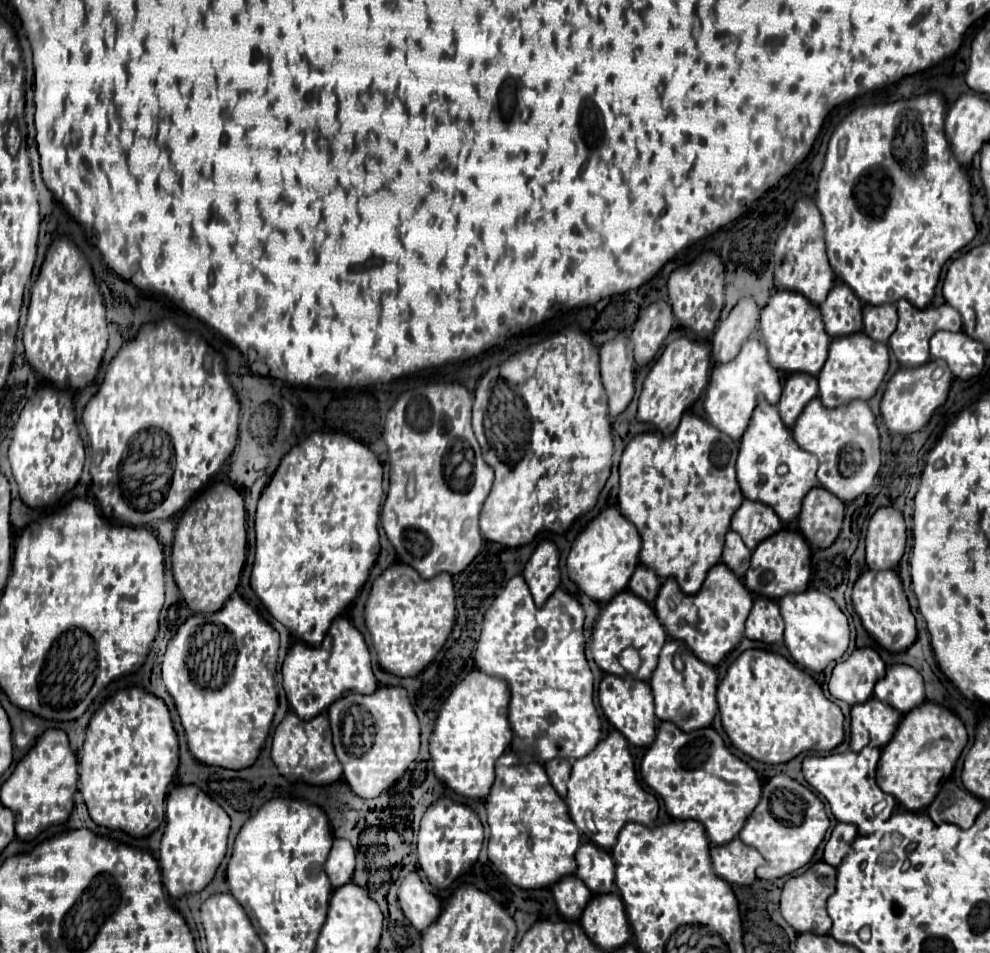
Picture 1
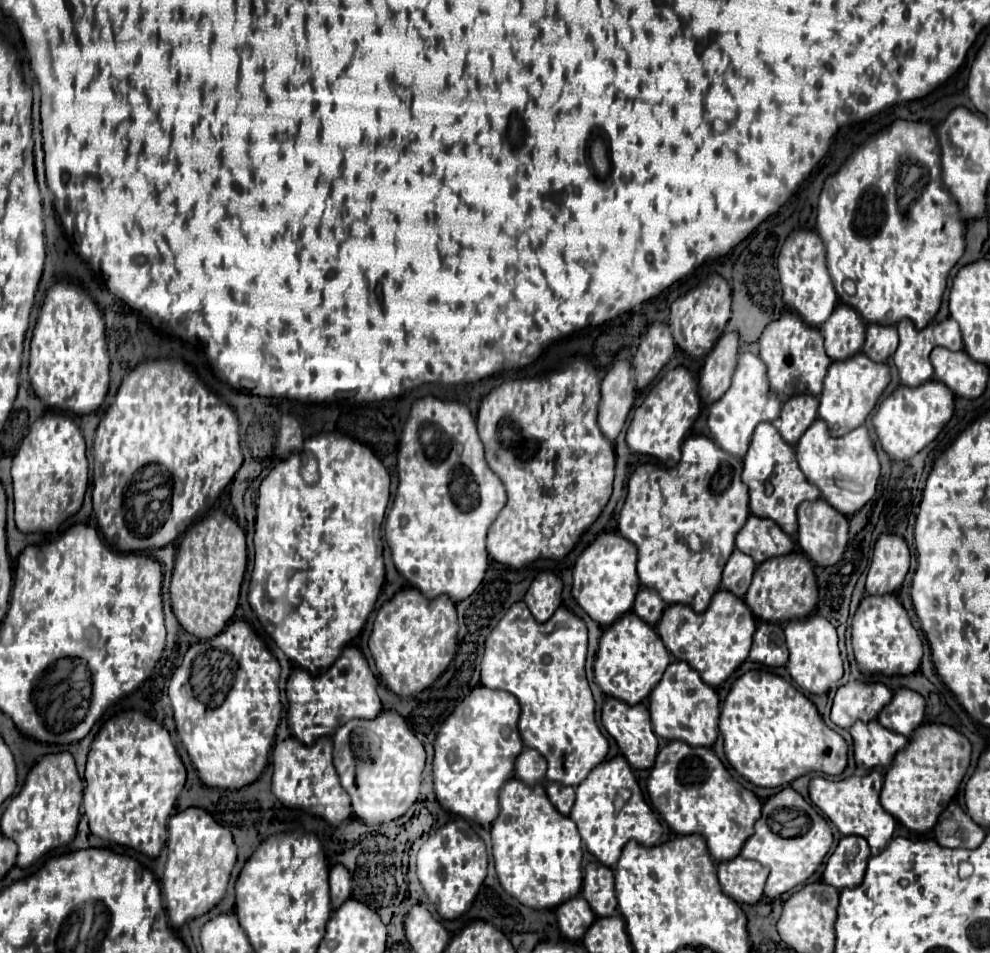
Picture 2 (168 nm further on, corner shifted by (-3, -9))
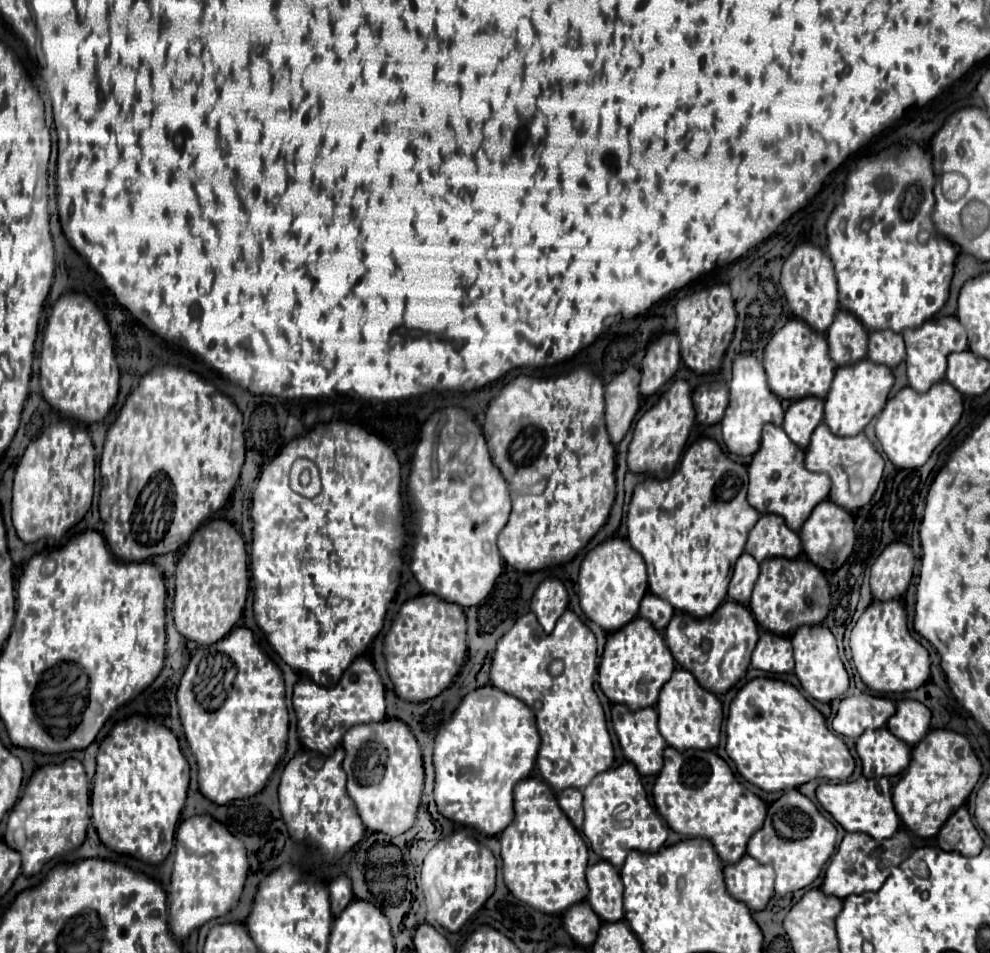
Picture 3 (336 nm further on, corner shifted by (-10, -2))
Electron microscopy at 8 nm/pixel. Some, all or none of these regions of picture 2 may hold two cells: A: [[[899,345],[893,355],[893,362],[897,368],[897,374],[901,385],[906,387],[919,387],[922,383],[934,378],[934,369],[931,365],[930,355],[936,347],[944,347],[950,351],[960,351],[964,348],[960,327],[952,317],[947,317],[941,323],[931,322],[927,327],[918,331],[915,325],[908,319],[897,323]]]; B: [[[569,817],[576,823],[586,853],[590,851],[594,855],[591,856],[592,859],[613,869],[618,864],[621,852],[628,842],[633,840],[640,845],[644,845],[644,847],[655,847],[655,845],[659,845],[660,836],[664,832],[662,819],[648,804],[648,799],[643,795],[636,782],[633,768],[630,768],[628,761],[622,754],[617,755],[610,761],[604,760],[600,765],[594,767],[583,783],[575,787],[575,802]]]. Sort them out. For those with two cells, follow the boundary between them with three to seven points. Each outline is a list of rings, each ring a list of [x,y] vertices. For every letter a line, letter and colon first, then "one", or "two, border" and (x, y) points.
A: one
B: one

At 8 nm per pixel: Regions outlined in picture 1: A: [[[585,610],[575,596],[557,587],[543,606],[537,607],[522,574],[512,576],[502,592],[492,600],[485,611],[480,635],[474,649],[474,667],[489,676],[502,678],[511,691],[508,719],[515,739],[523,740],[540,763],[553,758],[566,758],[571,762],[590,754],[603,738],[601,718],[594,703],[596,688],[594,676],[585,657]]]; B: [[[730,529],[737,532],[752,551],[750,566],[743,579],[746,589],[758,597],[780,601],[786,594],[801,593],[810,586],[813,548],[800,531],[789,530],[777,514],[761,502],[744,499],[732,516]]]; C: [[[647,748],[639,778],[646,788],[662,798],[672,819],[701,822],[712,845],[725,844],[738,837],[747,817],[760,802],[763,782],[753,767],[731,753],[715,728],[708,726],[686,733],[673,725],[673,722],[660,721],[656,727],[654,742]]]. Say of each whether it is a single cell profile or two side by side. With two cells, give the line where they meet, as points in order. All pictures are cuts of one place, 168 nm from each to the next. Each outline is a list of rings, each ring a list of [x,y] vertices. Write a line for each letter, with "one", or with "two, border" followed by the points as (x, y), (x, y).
A: one
B: two, border (784, 526), (765, 537), (751, 550)
C: one

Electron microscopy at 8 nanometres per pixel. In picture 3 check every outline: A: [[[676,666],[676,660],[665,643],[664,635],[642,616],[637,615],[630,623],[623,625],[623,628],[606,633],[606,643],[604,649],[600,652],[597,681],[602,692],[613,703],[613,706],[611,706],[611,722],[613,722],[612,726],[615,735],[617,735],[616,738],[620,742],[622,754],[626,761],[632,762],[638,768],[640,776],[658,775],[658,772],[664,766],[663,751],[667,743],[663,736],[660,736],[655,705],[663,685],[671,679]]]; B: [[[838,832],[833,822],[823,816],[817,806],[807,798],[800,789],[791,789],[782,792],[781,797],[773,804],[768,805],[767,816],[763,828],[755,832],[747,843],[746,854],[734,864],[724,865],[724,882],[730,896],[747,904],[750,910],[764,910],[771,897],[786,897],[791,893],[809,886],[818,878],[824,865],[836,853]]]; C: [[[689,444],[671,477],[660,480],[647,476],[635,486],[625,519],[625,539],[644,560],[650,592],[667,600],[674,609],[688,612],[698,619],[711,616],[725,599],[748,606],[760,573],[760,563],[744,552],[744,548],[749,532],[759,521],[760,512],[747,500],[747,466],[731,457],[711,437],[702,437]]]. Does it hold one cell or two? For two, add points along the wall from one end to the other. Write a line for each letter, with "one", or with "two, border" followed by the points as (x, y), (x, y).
A: two, border (613, 703), (622, 703), (631, 709), (654, 706)
B: two, border (746, 854), (749, 853), (762, 863), (769, 863), (774, 869), (773, 893), (775, 895)
C: two, border (744, 552), (734, 563), (727, 587), (727, 598)

